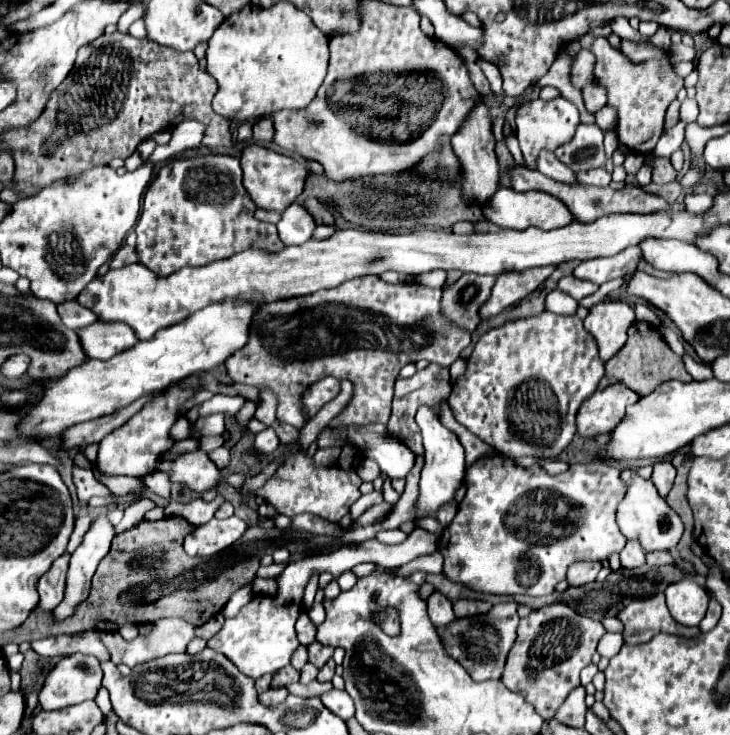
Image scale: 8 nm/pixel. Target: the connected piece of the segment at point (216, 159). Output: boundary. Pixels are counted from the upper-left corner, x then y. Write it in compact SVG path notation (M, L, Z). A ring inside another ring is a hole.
M197 156L197 158L179 158L165 164L157 176L151 180L141 208L141 218L135 226L137 232L137 256L143 266L153 270L159 276L169 276L185 266L203 266L221 258L229 258L247 248L263 248L271 252L283 250L279 240L277 226L269 222L255 220L255 202L247 196L247 190L241 182L241 166L235 156Z

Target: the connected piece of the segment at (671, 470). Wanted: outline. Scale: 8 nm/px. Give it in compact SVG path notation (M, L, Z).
M669 460L653 464L653 476L651 476L651 480L657 486L659 494L663 498L667 498L671 486L673 486L673 480L675 480L675 466Z

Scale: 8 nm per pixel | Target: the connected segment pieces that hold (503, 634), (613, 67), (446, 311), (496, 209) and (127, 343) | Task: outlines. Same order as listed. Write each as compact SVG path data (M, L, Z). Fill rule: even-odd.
M503 602L483 616L455 618L455 622L451 624L469 624L467 630L455 634L451 634L451 630L447 632L447 628L437 628L437 634L445 640L447 654L451 654L471 674L473 680L479 682L479 680L491 680L503 676L509 648L515 644L515 636L517 636L517 626L519 626L517 606L519 606L517 602Z
M597 38L591 52L595 54L595 80L601 88L607 90L607 104L617 110L615 132L619 142L629 150L639 154L651 154L661 132L667 106L677 98L677 92L683 88L683 80L675 72L663 74L657 62L635 64L621 50L615 50L605 38Z
M463 274L455 284L443 288L441 308L443 316L451 320L451 324L459 324L459 328L473 332L479 324L479 308L487 302L495 276L479 276L479 274Z
M499 188L495 196L483 206L483 214L489 222L501 228L513 228L513 230L523 230L529 226L537 226L543 230L555 230L575 220L571 212L567 212L567 206L555 200L555 196L547 196L547 192L515 192L513 188Z
M101 320L97 324L79 330L79 338L87 358L97 358L97 360L109 360L111 356L125 352L127 348L139 342L139 338L135 338L135 332L131 332L127 324L101 322Z

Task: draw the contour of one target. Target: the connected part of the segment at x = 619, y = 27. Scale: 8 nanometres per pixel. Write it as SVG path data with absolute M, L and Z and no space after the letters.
M617 17L611 22L611 28L615 34L619 34L623 40L629 40L629 42L635 42L635 44L647 44L649 38L643 36L641 32L637 32L635 28L631 28L628 18Z

